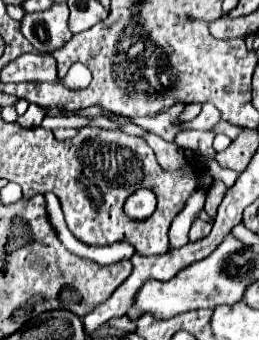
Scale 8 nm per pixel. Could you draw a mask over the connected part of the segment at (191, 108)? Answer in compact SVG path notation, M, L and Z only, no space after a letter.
M193 103L186 105L183 112L174 120L172 124L176 124L177 120L181 122L188 122L193 120L201 110L201 104Z

